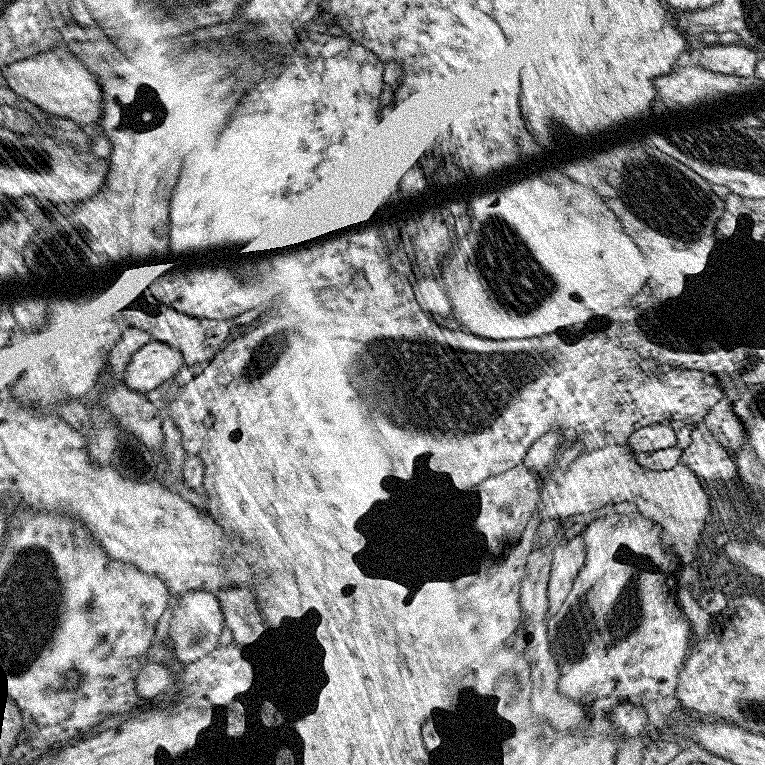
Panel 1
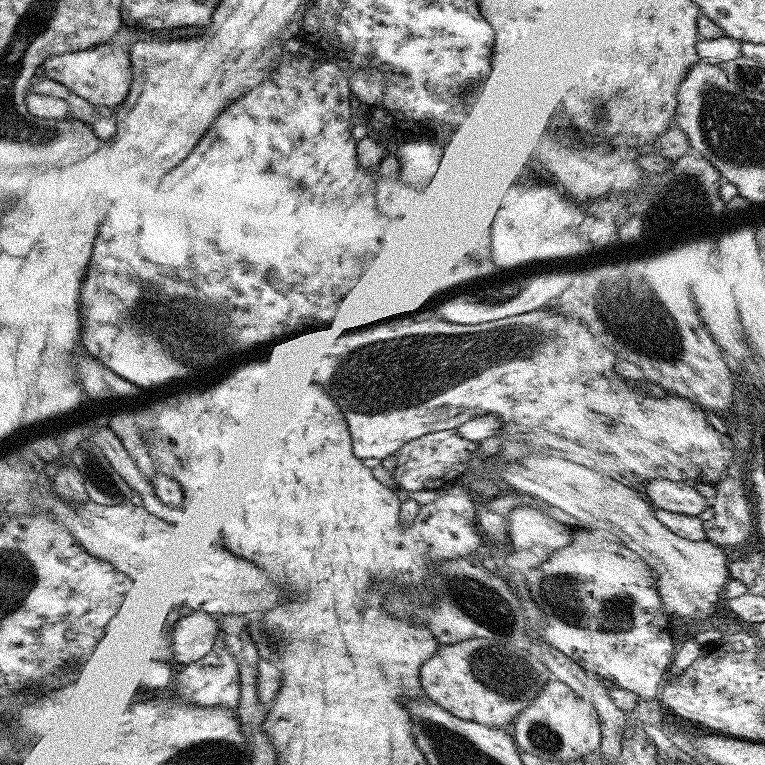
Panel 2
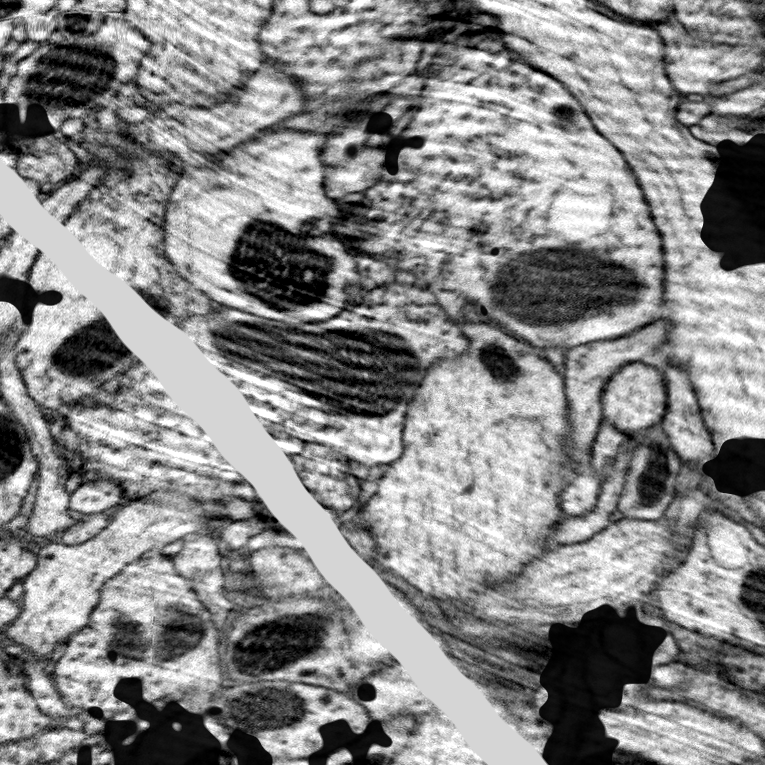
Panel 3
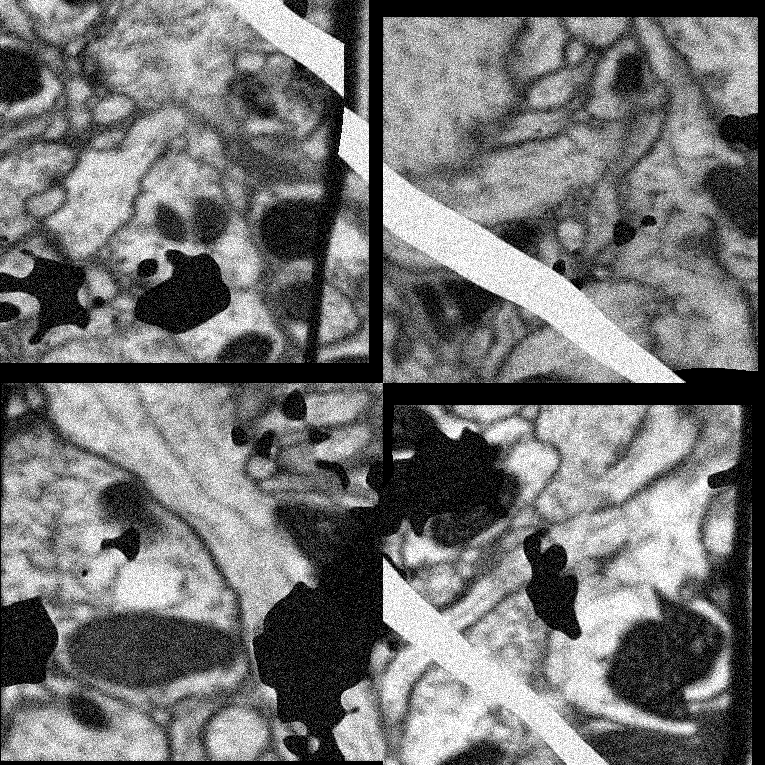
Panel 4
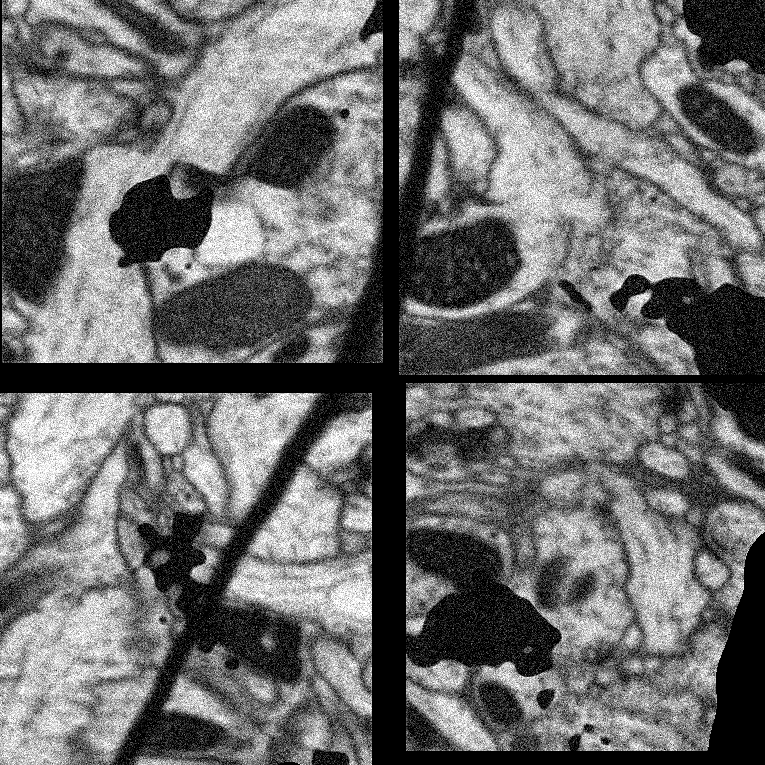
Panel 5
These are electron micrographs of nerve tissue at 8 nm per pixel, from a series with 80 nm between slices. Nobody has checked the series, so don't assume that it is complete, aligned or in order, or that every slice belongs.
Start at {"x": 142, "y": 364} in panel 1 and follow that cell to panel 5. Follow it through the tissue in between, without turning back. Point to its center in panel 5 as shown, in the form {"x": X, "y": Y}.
{"x": 166, "y": 428}

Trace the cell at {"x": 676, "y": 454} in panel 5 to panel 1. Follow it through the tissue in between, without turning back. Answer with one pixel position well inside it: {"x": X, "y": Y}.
{"x": 655, "y": 437}

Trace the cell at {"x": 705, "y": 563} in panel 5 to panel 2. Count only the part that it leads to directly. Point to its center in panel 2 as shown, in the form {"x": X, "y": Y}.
{"x": 752, "y": 609}

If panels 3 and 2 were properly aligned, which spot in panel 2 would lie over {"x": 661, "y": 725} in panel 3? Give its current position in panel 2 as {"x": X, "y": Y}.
{"x": 174, "y": 720}

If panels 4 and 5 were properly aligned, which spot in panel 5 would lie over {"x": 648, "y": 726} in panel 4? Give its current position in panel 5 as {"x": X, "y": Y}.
{"x": 480, "y": 309}

